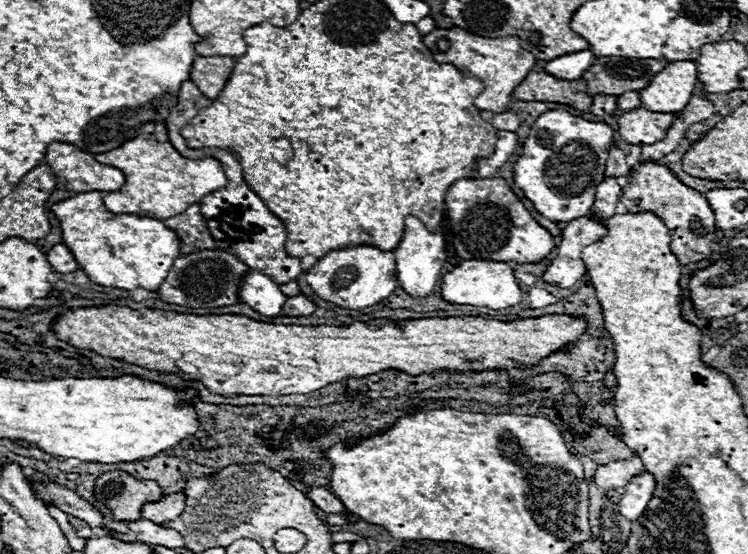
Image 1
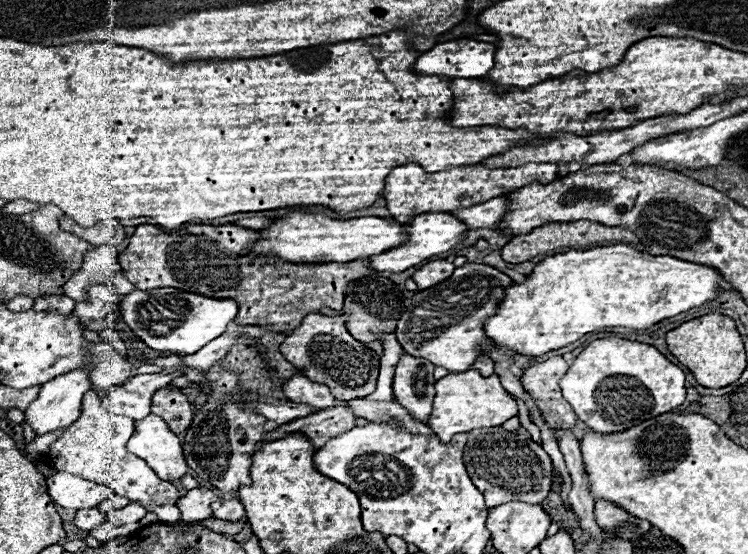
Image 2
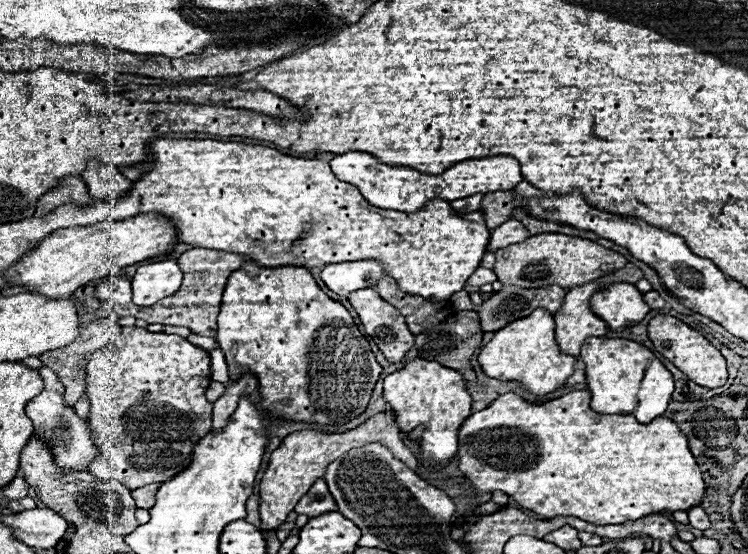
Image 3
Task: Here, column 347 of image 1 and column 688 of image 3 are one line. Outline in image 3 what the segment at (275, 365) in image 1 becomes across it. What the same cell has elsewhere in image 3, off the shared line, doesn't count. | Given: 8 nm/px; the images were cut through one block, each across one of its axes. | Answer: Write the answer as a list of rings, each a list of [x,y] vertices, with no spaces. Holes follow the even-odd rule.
[[[656,316],[648,324],[648,336],[656,350],[668,358],[676,368],[680,368],[692,382],[704,388],[720,388],[726,384],[726,360],[724,356],[696,330],[692,330],[688,324],[680,322],[674,316]]]

